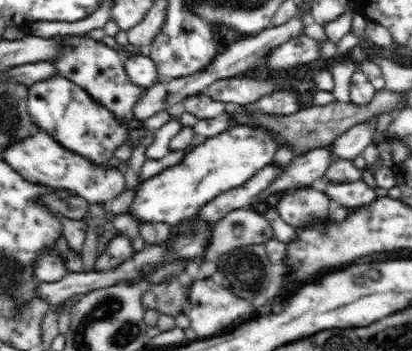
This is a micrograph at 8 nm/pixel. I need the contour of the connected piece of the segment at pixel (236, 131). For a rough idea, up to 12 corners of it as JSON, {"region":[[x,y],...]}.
{"region":[[231,124],[141,182],[127,213],[174,226],[270,165],[267,128]]}

